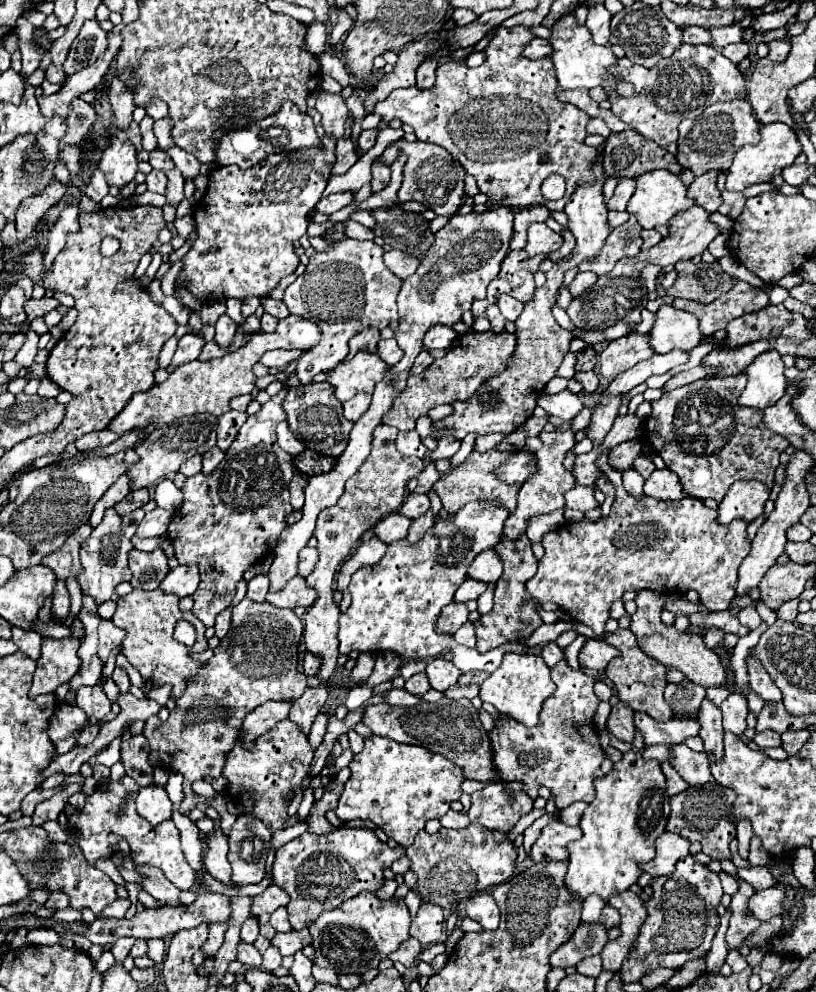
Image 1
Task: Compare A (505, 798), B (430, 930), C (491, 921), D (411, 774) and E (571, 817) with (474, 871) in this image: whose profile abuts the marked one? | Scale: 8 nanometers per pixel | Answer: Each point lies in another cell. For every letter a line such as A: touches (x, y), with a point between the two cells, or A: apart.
A: touches (488, 827)
B: touches (434, 903)
C: touches (475, 895)
D: touches (414, 838)
E: apart

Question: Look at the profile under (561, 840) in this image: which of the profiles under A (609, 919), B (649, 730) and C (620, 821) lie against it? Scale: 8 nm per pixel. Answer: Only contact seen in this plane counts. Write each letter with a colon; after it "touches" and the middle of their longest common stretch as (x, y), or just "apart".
A: apart
B: apart
C: touches (571, 841)

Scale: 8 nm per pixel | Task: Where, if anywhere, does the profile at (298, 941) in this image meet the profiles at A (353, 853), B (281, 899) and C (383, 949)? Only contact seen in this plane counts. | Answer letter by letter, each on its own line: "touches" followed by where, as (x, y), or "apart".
A: touches (300, 929)
B: apart
C: touches (310, 935)

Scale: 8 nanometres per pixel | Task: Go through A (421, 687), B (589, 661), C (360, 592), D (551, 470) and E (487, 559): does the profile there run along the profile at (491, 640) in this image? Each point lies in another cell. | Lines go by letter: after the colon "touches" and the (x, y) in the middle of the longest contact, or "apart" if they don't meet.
A: apart
B: apart
C: touches (496, 646)
D: touches (514, 538)
E: touches (501, 562)

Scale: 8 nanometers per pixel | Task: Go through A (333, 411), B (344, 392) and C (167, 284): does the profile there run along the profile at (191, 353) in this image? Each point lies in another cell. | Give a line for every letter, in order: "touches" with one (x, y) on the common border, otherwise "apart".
A: apart
B: apart
C: apart

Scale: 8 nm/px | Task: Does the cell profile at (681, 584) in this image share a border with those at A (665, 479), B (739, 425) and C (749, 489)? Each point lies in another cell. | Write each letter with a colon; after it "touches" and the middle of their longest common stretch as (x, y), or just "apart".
A: touches (663, 499)
B: touches (695, 497)
C: touches (730, 522)

